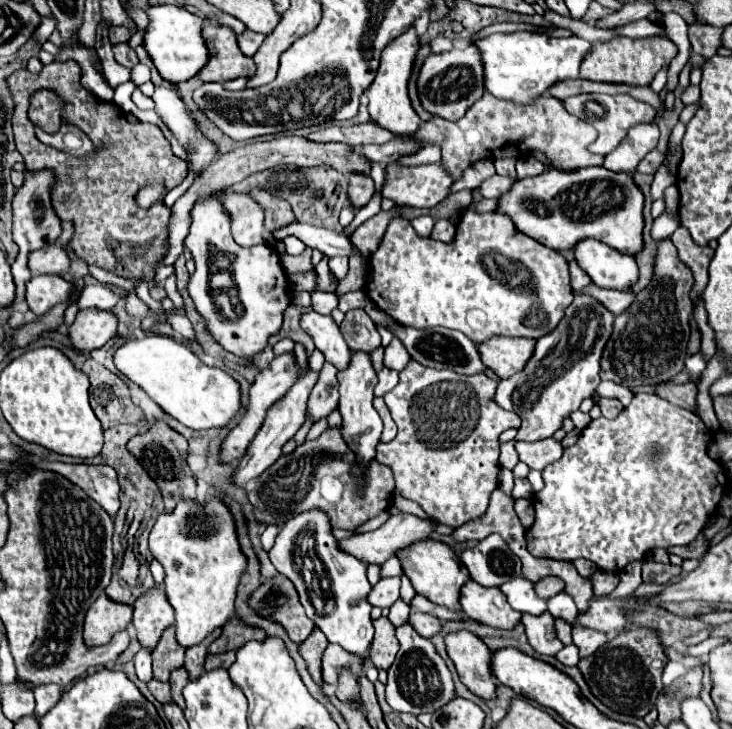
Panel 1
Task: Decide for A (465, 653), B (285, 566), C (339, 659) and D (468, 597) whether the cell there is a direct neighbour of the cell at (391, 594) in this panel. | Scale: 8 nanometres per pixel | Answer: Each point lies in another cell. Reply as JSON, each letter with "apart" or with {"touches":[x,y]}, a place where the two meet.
{"A":"apart","B":{"touches":[367,597]},"C":"apart","D":"apart"}

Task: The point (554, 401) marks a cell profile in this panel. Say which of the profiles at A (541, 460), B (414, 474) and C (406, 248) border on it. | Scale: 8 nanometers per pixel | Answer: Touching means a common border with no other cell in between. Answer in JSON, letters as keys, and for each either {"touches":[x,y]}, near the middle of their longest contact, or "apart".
{"A":{"touches":[533,440]},"B":{"touches":[506,408]},"C":{"touches":[560,320]}}

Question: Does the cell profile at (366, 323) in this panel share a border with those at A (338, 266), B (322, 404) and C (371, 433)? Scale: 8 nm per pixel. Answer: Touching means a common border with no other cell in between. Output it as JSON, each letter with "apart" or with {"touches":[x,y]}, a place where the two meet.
{"A":"apart","B":"apart","C":{"touches":[361,351]}}

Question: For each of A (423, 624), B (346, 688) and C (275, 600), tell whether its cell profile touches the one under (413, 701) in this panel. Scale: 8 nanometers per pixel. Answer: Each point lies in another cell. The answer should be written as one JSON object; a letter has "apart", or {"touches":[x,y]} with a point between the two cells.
{"A":{"touches":[417,631]},"B":"apart","C":"apart"}

